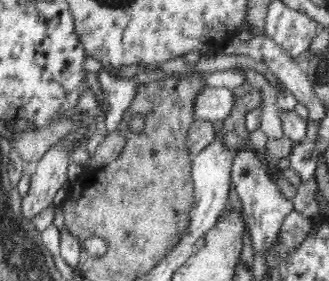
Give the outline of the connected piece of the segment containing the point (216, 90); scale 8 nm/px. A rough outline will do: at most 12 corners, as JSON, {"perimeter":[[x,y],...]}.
{"perimeter":[[206,86],[195,97],[194,119],[212,124],[230,115],[236,96]]}

